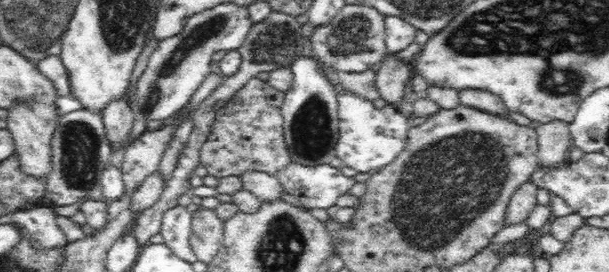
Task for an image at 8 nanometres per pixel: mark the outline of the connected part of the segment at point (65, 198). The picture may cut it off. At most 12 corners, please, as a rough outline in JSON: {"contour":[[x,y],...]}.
{"contour":[[102,115],[59,116],[48,178],[52,206],[107,205],[113,151]]}

